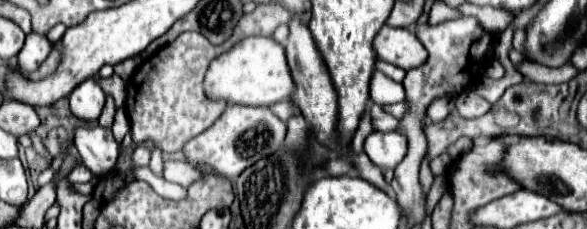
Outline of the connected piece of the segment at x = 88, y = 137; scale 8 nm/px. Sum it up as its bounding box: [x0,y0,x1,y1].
[74,125,118,175]

